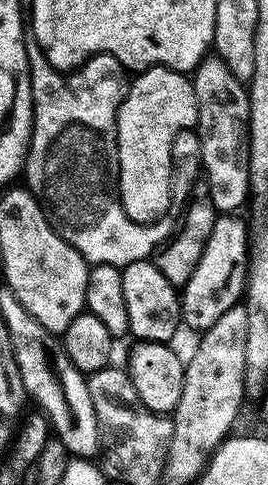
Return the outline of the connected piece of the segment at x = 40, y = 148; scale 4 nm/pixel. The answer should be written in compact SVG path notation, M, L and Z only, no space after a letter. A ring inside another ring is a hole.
M33 36L26 37L25 51L29 57L29 79L33 97L33 135L23 167L23 182L39 200L53 230L67 244L71 244L83 255L85 261L98 266L126 266L135 260L149 258L157 247L173 233L172 221L136 222L123 212L123 204L117 196L115 170L117 148L115 127L117 109L123 104L131 81L123 63L110 54L95 54L85 59L83 65L72 72L56 70L45 58L45 50L37 47Z

